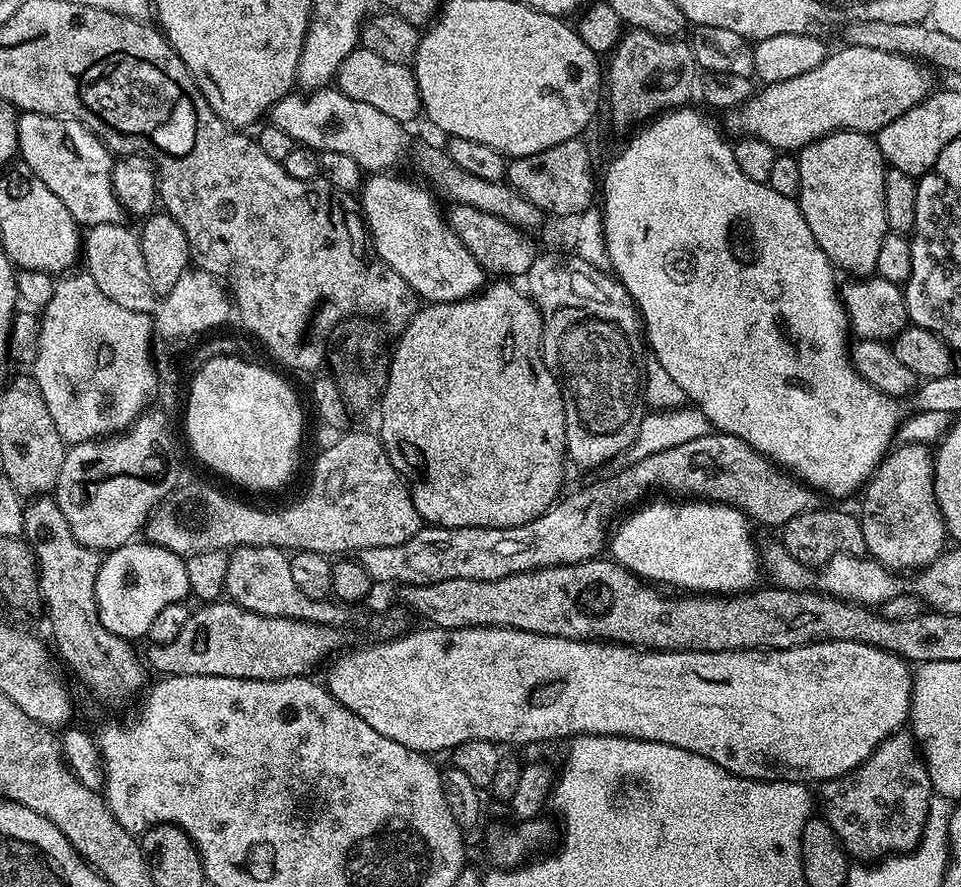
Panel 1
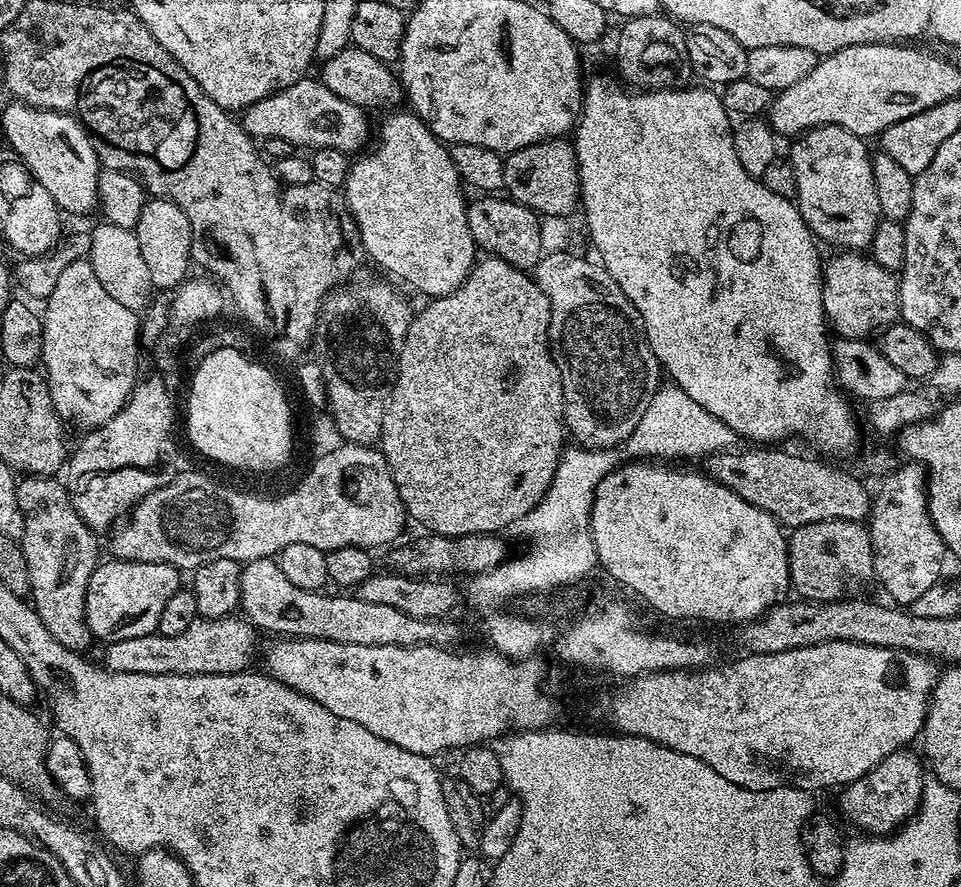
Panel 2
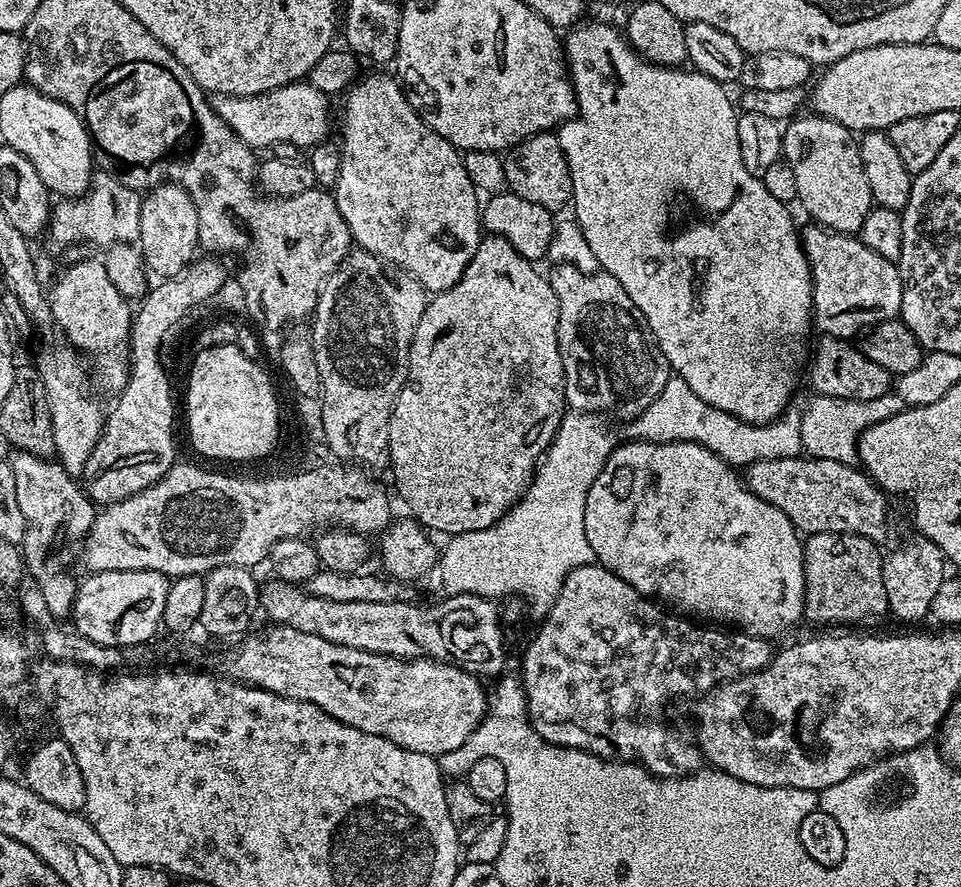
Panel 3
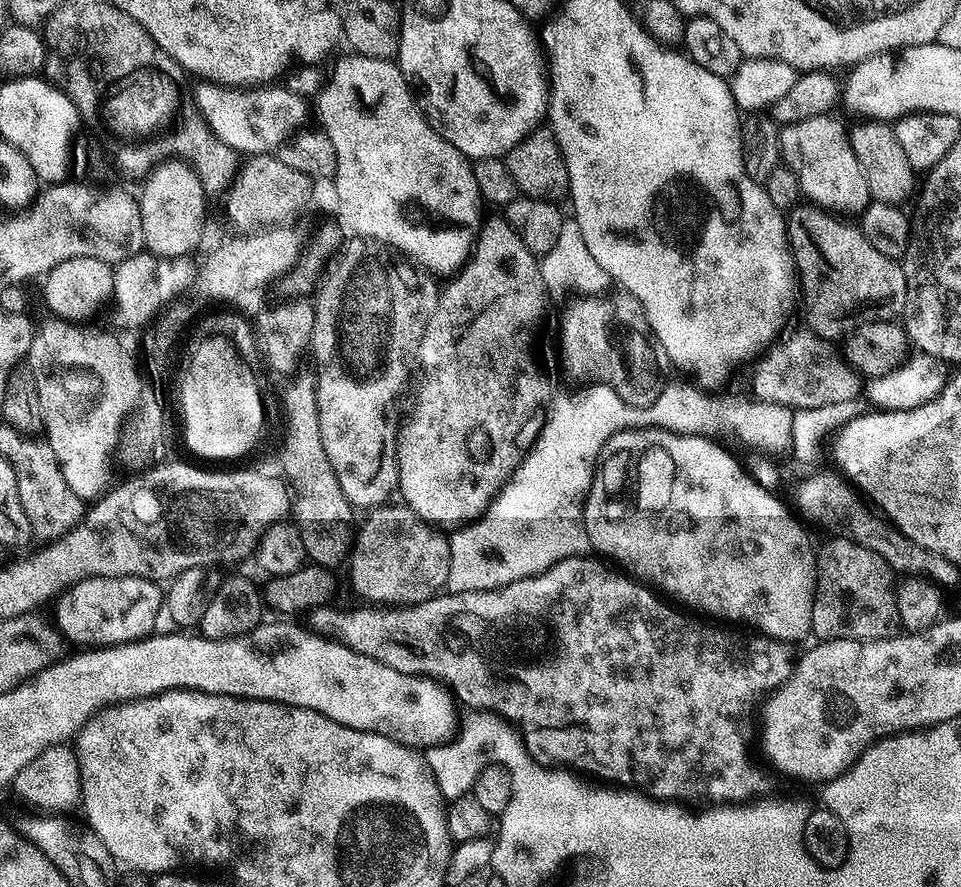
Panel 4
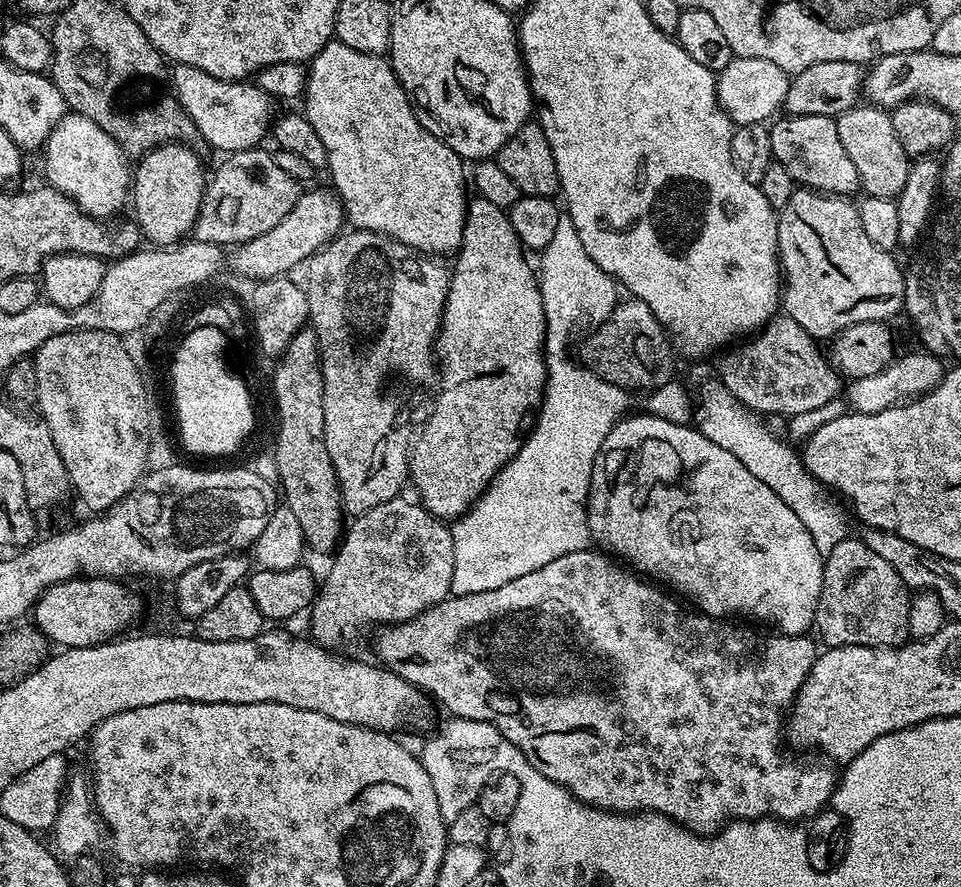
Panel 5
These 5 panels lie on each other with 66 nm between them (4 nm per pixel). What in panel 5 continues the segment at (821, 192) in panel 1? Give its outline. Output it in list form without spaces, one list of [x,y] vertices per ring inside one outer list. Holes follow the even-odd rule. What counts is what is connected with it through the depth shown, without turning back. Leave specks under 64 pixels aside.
[[[790,116],[777,119],[771,125],[772,158],[783,166],[797,185],[823,192],[830,196],[851,197],[851,192],[861,191],[858,170],[838,138],[836,122],[830,116]]]

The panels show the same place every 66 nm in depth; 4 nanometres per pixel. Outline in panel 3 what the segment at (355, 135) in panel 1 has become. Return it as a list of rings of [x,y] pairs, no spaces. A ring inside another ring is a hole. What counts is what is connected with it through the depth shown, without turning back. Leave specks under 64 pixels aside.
[[[297,82],[253,96],[211,97],[212,108],[254,150],[270,150],[276,143],[292,143],[298,150],[310,150],[329,139],[332,112],[328,109],[330,98],[313,84]]]

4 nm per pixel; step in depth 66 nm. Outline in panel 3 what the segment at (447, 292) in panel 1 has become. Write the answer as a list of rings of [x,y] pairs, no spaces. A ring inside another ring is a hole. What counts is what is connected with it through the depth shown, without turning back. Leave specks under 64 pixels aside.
[[[376,70],[373,76],[357,79],[356,83],[348,89],[344,100],[344,140],[339,141],[342,152],[342,170],[338,174],[338,182],[334,189],[336,205],[346,218],[346,226],[352,232],[352,239],[363,251],[372,252],[376,256],[381,256],[391,264],[397,264],[403,272],[409,272],[414,279],[424,288],[425,293],[435,294],[450,290],[458,278],[470,266],[470,258],[474,258],[474,250],[478,250],[482,239],[482,225],[480,222],[480,210],[482,207],[481,197],[478,195],[476,187],[470,182],[470,174],[466,174],[466,166],[461,149],[455,148],[442,134],[435,132],[428,125],[423,116],[420,115],[415,103],[410,99],[409,93],[402,87],[399,79],[391,80],[388,76],[383,76],[383,71]]]

